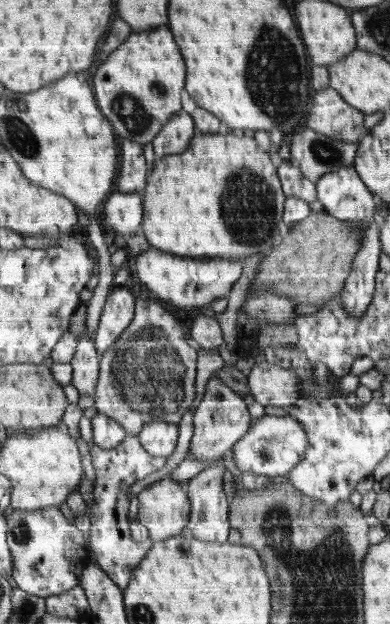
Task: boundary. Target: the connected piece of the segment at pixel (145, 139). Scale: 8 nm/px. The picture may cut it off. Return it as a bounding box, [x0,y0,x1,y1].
[94,28,187,144]

